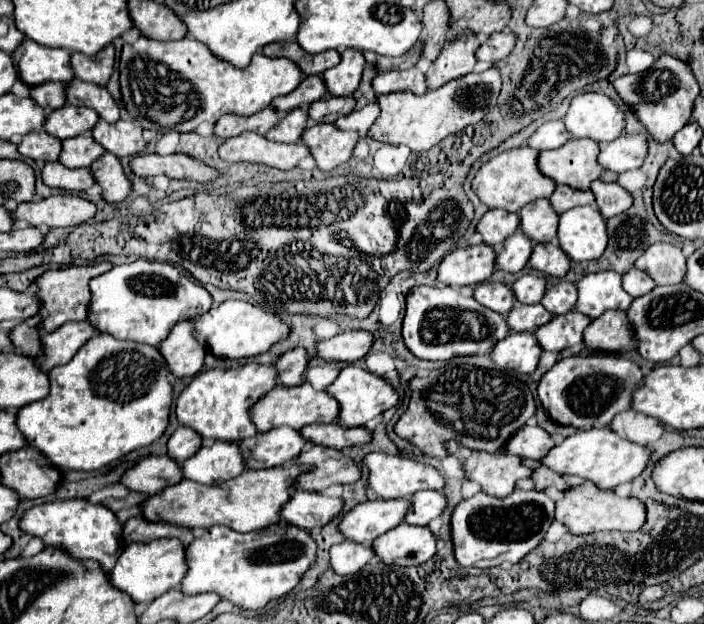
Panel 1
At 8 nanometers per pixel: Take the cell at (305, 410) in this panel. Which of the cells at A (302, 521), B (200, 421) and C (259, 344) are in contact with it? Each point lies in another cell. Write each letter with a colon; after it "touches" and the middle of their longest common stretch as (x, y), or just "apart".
A: apart
B: touches (254, 403)
C: apart

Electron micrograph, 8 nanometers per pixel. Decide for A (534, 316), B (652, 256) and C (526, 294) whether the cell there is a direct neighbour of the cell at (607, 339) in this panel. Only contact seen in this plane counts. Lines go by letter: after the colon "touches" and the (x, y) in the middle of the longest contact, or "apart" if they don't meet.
A: apart
B: apart
C: apart

